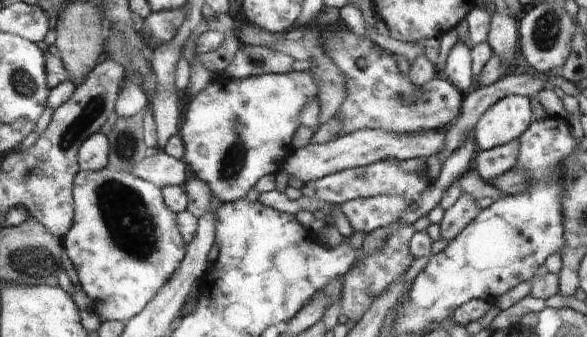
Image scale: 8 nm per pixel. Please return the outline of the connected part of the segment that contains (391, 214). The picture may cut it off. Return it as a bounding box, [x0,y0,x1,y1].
[339,196,409,232]

